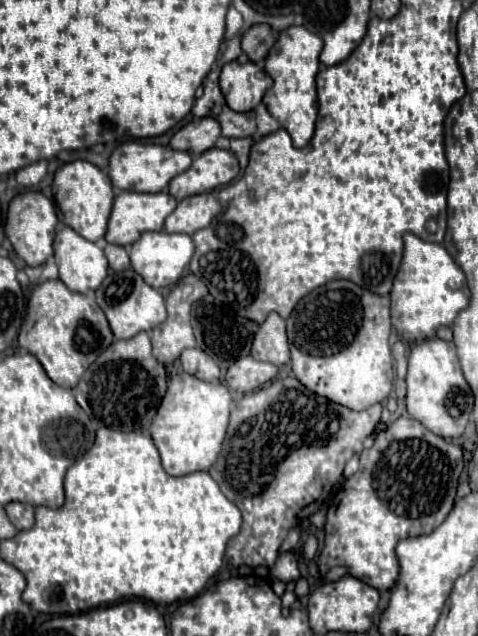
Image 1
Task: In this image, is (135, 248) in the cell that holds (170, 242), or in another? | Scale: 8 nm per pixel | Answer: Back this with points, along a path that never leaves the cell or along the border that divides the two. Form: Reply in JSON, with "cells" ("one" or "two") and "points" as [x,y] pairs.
{"cells":"one","points":[[147,252]]}

